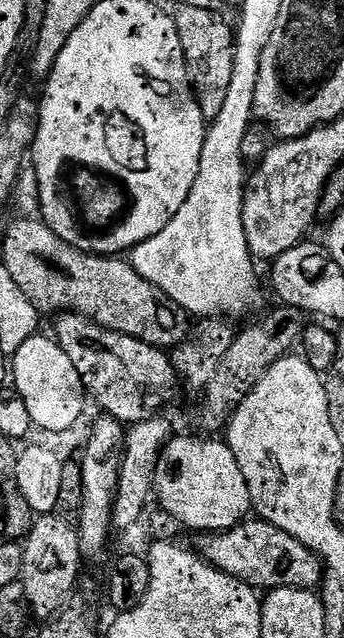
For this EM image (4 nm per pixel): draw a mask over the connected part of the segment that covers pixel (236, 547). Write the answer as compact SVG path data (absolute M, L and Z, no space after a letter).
M246 518L225 532L203 532L196 537L196 551L205 563L254 590L275 588L316 589L323 579L321 559L287 530L260 518Z

